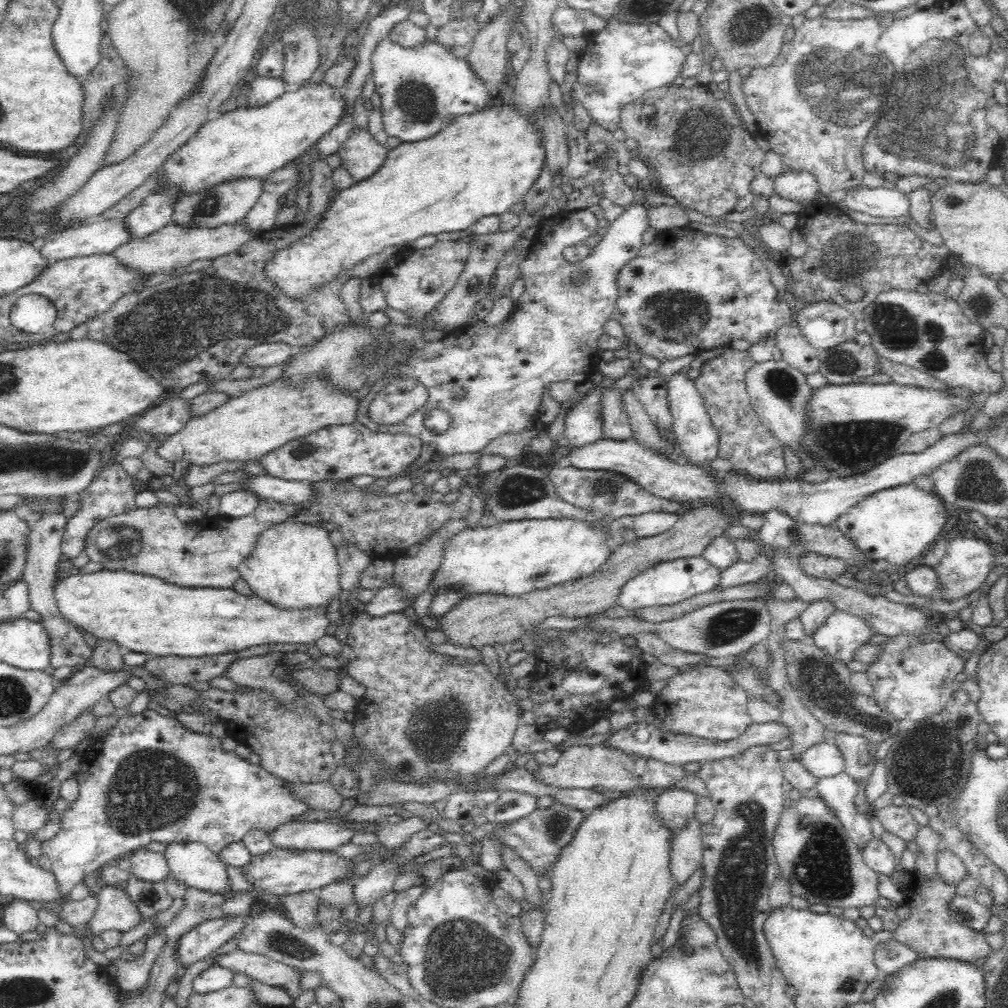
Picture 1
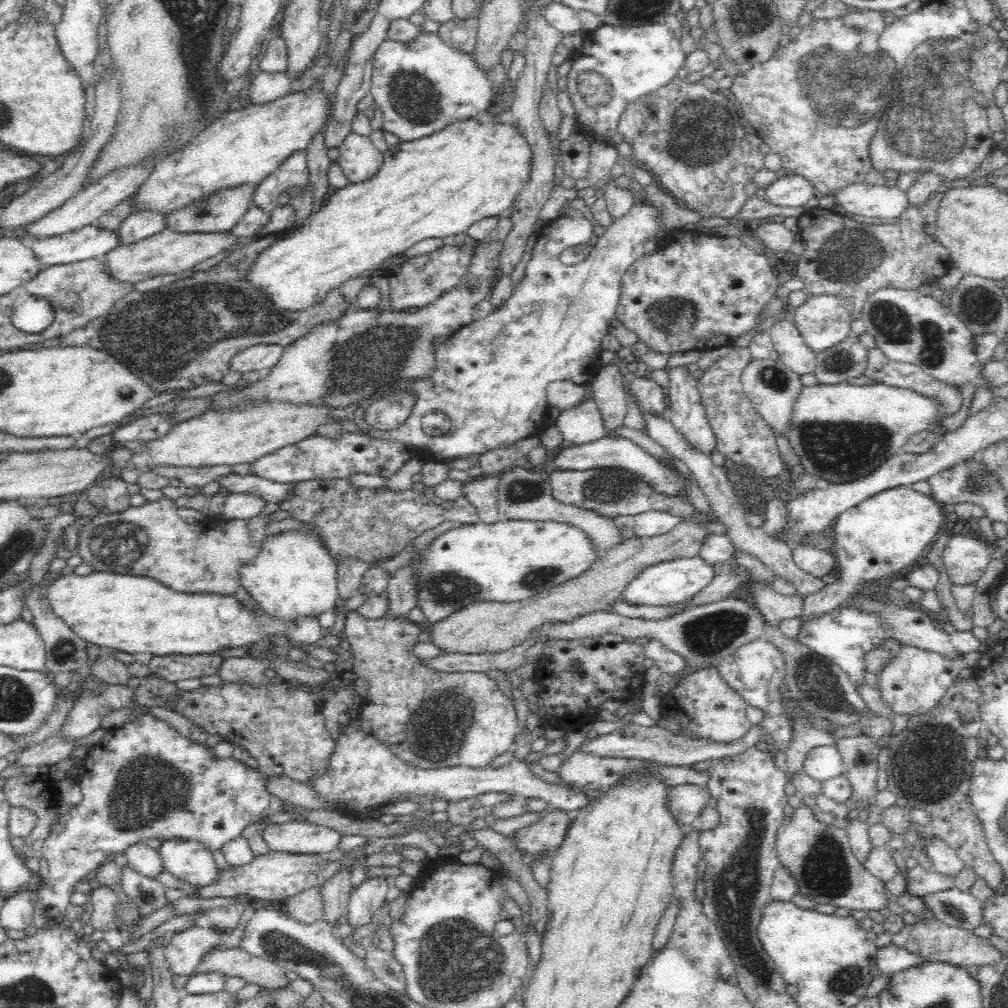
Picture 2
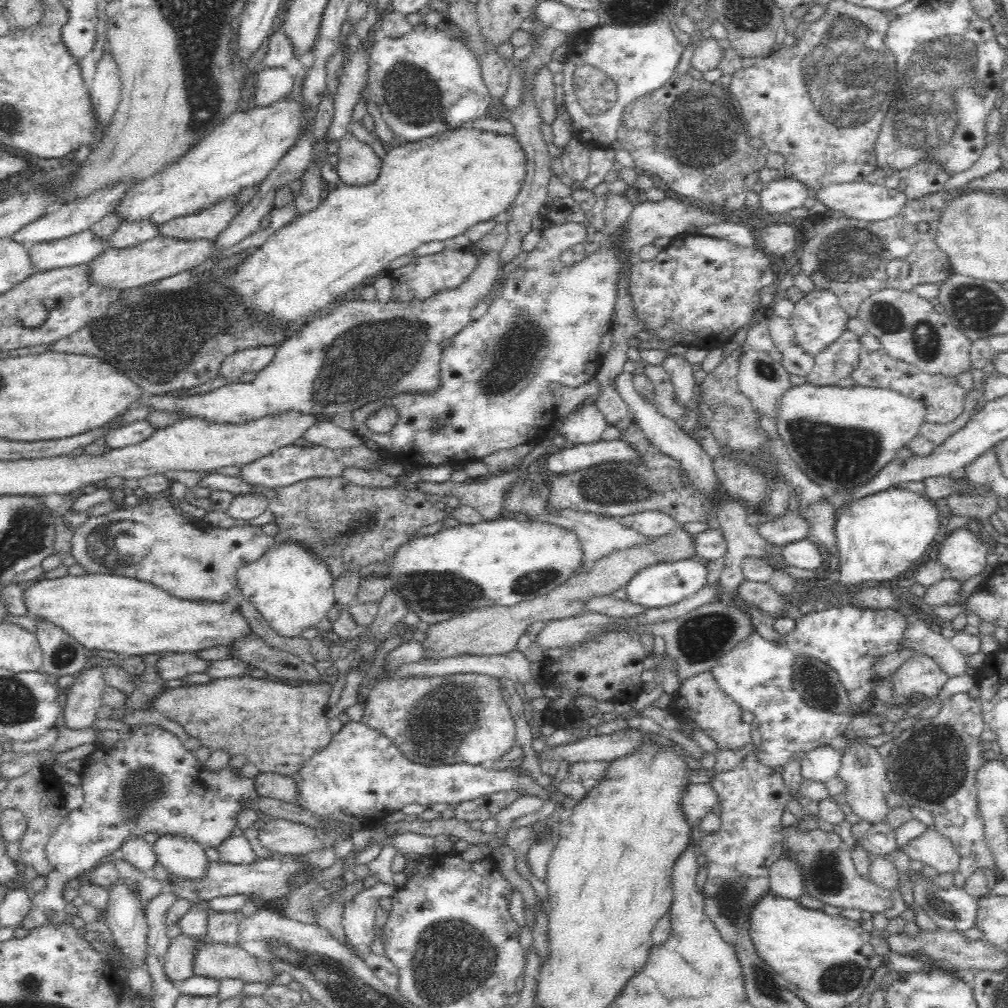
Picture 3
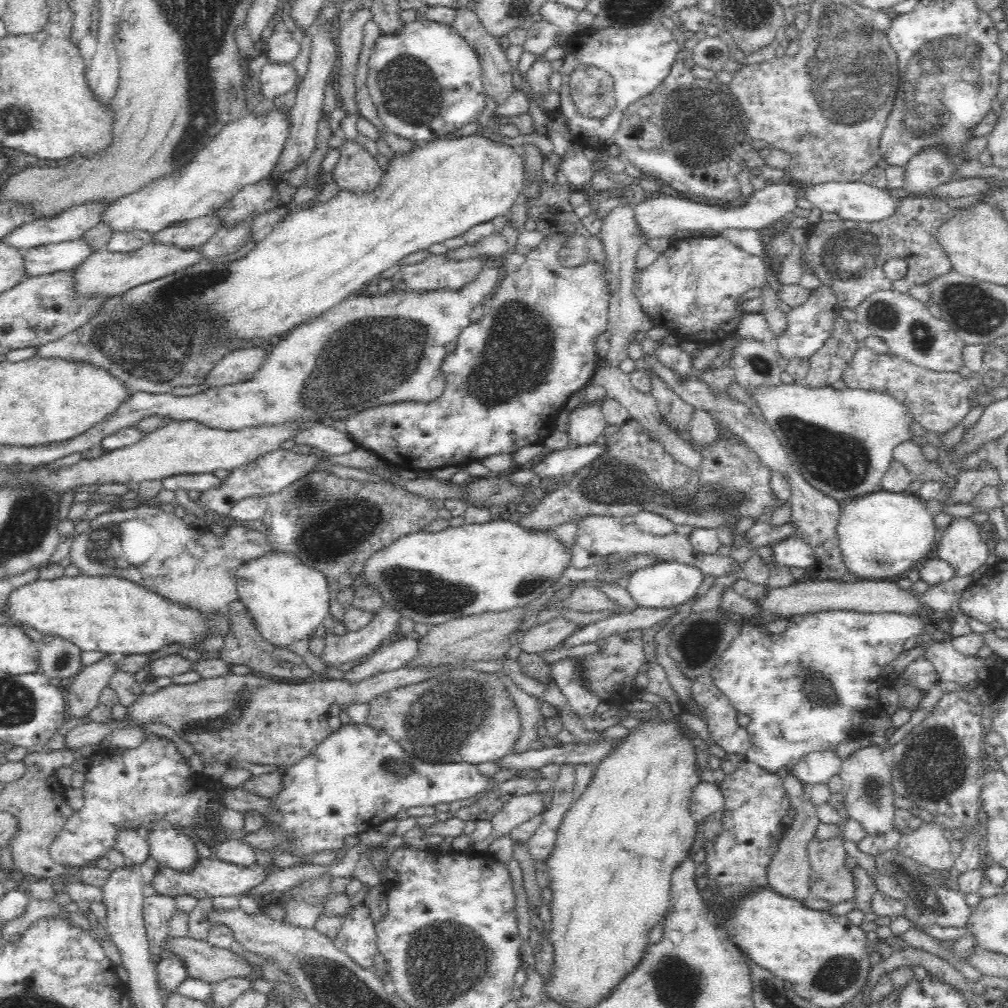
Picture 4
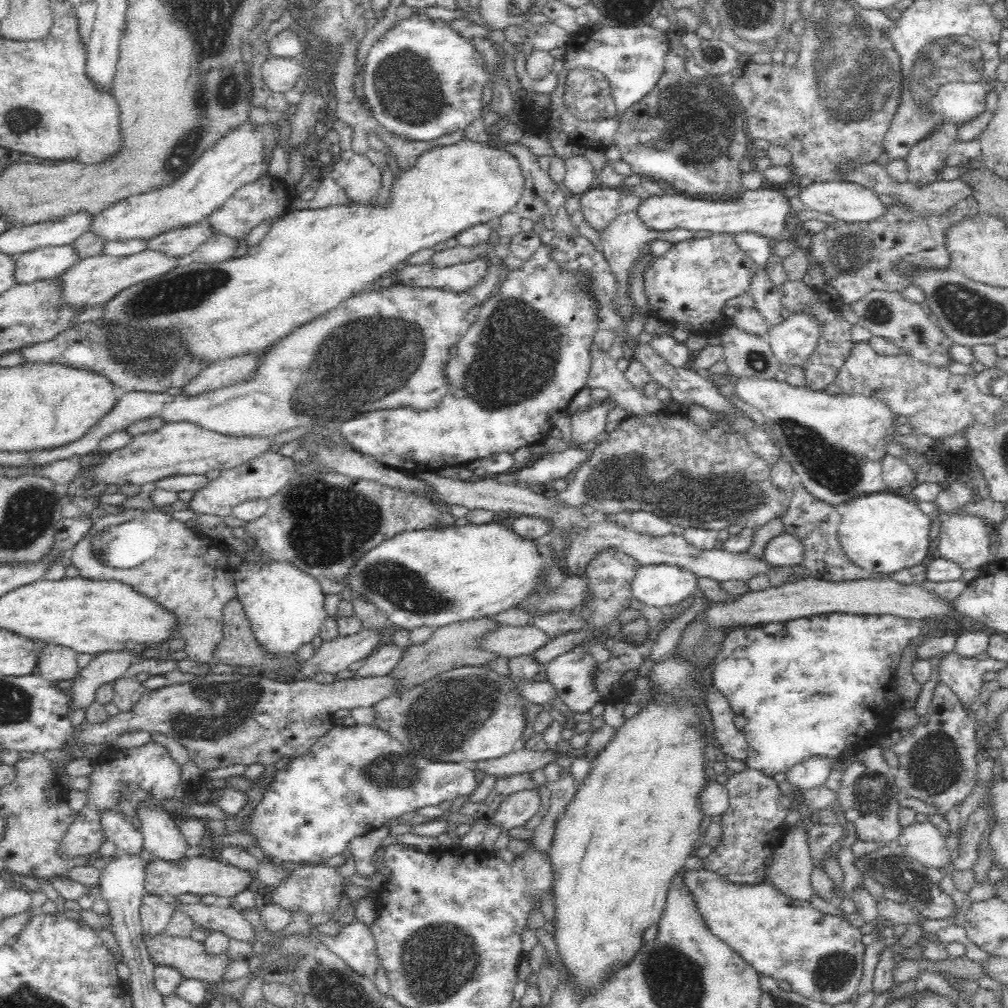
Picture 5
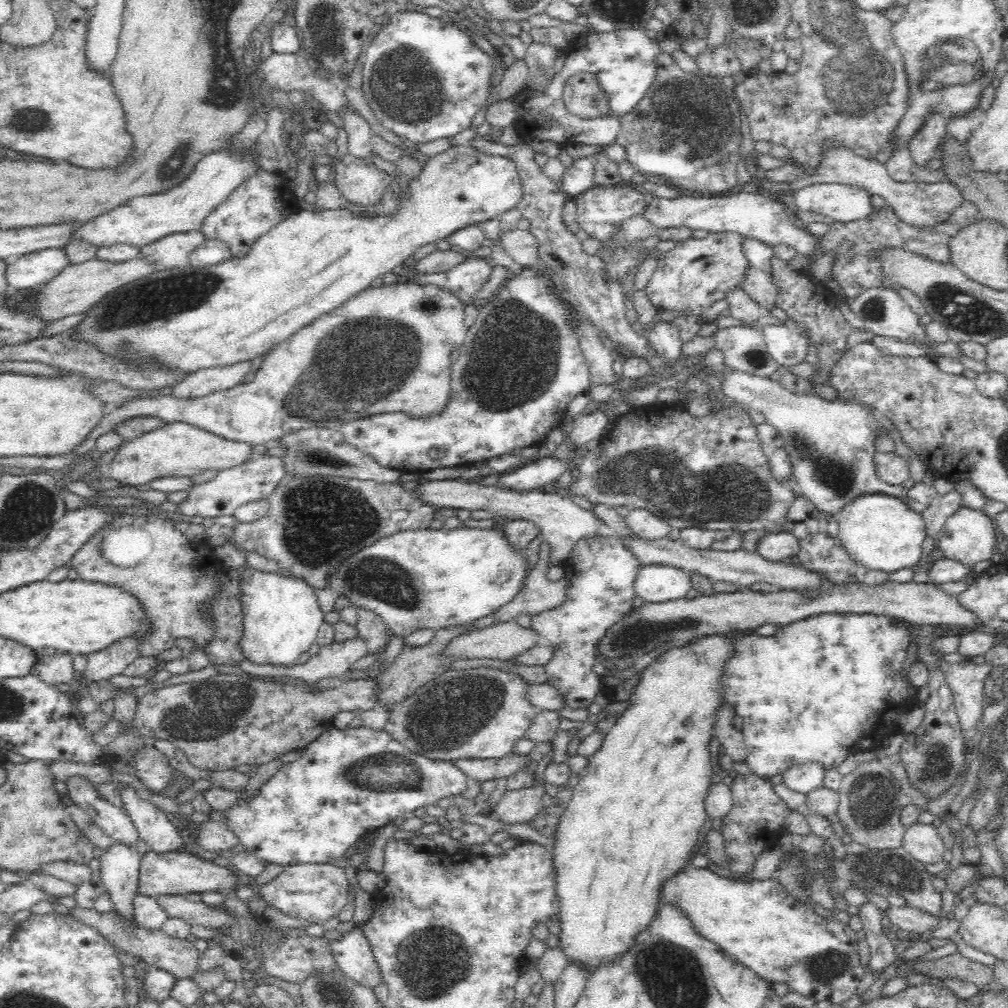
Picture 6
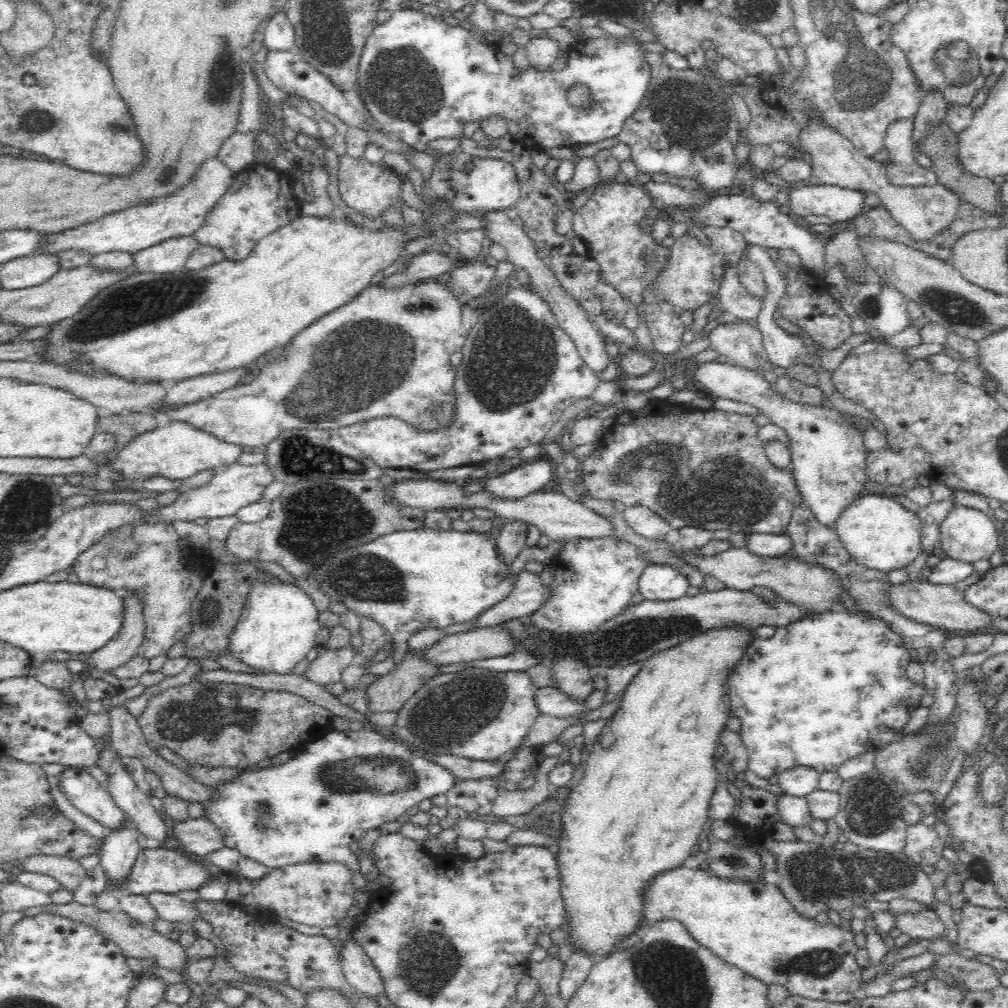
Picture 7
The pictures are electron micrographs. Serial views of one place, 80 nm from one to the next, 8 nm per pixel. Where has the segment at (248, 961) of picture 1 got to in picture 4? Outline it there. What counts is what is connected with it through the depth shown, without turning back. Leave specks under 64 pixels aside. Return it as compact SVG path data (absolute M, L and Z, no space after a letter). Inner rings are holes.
M186 937L169 938L164 958L170 953L184 957L190 978L212 984L228 978L262 979L264 968L254 966L248 958L233 952L231 948L218 947L207 940Z

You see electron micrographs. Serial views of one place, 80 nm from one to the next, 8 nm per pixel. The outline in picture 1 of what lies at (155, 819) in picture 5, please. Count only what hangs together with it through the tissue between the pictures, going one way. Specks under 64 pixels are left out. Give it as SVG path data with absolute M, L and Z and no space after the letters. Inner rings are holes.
M174 843L167 846L164 856L171 877L189 887L229 897L234 893L227 864L219 854L199 843Z

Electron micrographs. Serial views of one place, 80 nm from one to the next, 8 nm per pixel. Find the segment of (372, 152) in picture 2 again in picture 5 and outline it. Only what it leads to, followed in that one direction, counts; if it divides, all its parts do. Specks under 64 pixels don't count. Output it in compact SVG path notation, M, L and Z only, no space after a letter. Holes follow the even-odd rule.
M352 148L341 152L341 158L333 164L330 176L345 190L348 199L354 199L355 202L370 203L372 199L378 196L378 190L381 186L381 168L374 165L370 158L360 154Z

